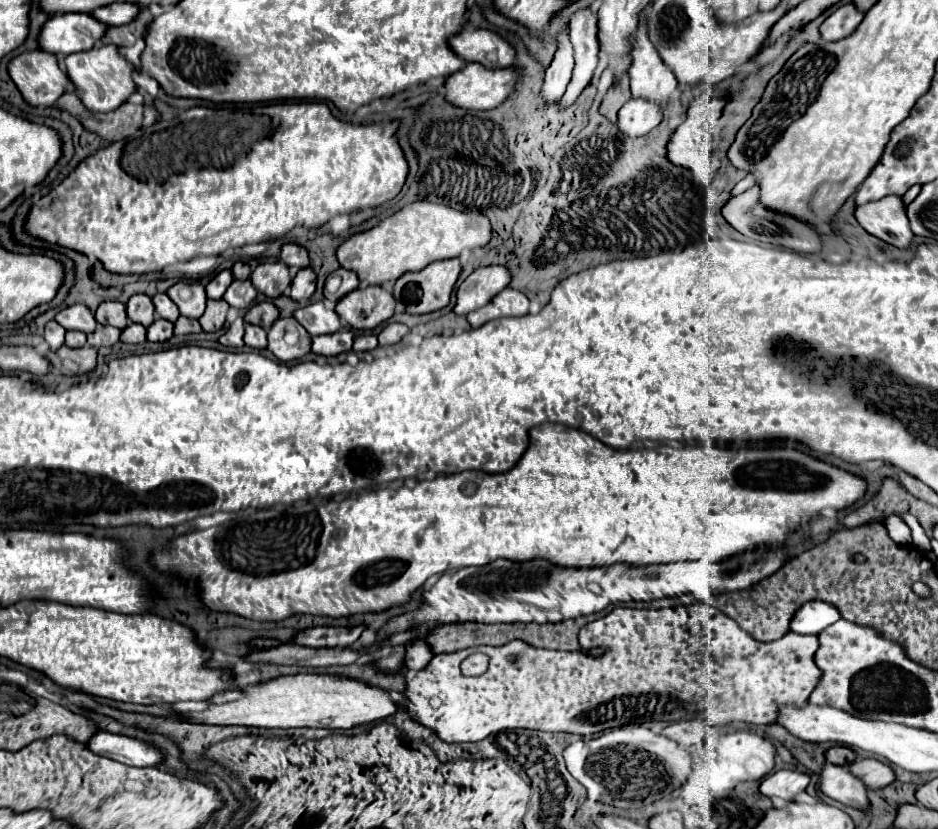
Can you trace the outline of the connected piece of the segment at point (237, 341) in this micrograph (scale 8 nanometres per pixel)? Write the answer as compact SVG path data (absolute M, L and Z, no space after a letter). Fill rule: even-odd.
M241 317L231 323L231 327L229 327L227 333L225 333L227 347L243 347L243 333L245 333L243 327L245 327L245 323L243 323Z

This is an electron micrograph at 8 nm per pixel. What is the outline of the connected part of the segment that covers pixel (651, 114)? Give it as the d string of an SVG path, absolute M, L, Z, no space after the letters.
M631 99L619 109L617 129L621 137L641 137L661 123L663 107L645 99Z

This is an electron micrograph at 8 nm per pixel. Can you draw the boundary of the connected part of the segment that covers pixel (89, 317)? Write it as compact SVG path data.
M71 305L63 311L59 311L55 315L57 323L63 325L67 331L75 329L75 331L83 331L83 333L91 333L97 327L97 321L93 317L93 313L85 307L85 305Z

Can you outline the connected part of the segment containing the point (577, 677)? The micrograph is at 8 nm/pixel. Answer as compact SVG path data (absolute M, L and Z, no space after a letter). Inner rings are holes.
M695 603L669 609L625 609L617 607L609 615L587 623L579 633L579 651L535 649L523 641L511 641L503 647L469 647L463 651L435 655L427 667L407 681L405 697L415 705L419 723L433 729L445 743L481 741L503 729L537 729L565 731L591 737L605 729L637 725L645 721L663 721L663 705L669 701L691 705L709 725L725 725L731 721L767 725L775 723L777 709L783 703L807 703L821 671L813 655L819 643L815 635L787 633L773 643L759 643L745 633L731 617L719 609ZM601 647L603 653L593 657L587 651ZM471 653L489 655L489 667L479 677L465 677L459 669L461 661Z

